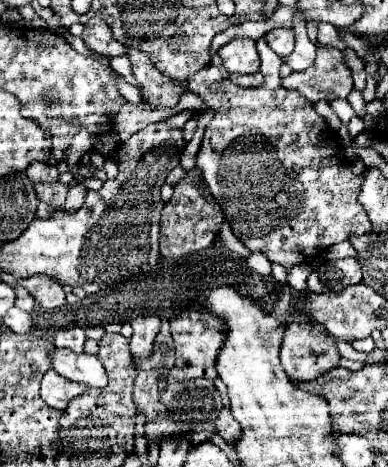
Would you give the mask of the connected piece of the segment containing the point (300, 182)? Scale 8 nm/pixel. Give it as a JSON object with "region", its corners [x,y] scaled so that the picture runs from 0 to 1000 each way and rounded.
{"region":[[[680,84],[665,88],[665,109],[670,109],[670,126],[675,126],[675,143],[670,143],[670,156],[680,161],[680,178],[670,186],[655,186],[655,191],[624,191],[613,182],[603,182],[588,161],[577,161],[557,139],[536,139],[526,148],[515,148],[505,161],[485,165],[474,173],[474,191],[490,195],[490,199],[505,199],[526,229],[552,238],[552,255],[531,268],[526,276],[526,298],[521,298],[521,310],[515,310],[515,323],[510,323],[510,340],[505,340],[505,358],[515,362],[521,370],[521,383],[526,392],[536,396],[546,422],[562,430],[562,439],[572,443],[572,456],[577,456],[577,469],[582,478],[598,486],[598,499],[644,533],[644,537],[665,537],[675,546],[691,550],[696,563],[716,563],[737,576],[753,576],[758,567],[778,567],[778,563],[794,563],[804,559],[814,546],[825,546],[835,533],[866,525],[866,520],[881,520],[881,516],[897,516],[907,503],[938,503],[938,499],[954,499],[959,490],[959,478],[938,452],[938,443],[923,435],[923,418],[928,418],[928,405],[933,405],[933,392],[938,392],[938,375],[918,375],[907,366],[907,353],[892,345],[887,336],[887,323],[881,315],[871,310],[871,298],[866,298],[866,285],[845,272],[845,263],[835,259],[835,251],[825,251],[804,221],[773,203],[768,195],[747,195],[747,191],[732,191],[727,178],[722,178],[722,161],[716,161],[716,148],[727,139],[727,126],[691,101],[691,92],[680,92]]]}

